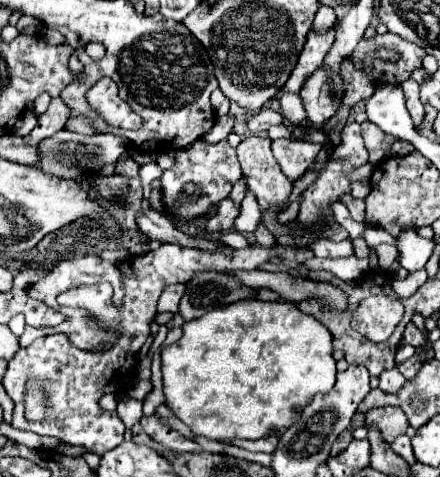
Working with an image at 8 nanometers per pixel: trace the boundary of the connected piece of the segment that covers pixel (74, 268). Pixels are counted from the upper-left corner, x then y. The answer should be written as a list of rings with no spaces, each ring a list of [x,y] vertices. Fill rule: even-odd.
[[[84,256],[84,258],[72,258],[58,262],[46,278],[38,280],[28,288],[30,298],[38,298],[40,302],[48,304],[50,308],[60,308],[56,304],[56,296],[64,292],[66,288],[78,286],[78,284],[100,284],[100,282],[110,282],[114,288],[112,304],[116,308],[122,306],[124,298],[124,284],[122,284],[122,272],[110,264],[100,260],[98,256]]]

